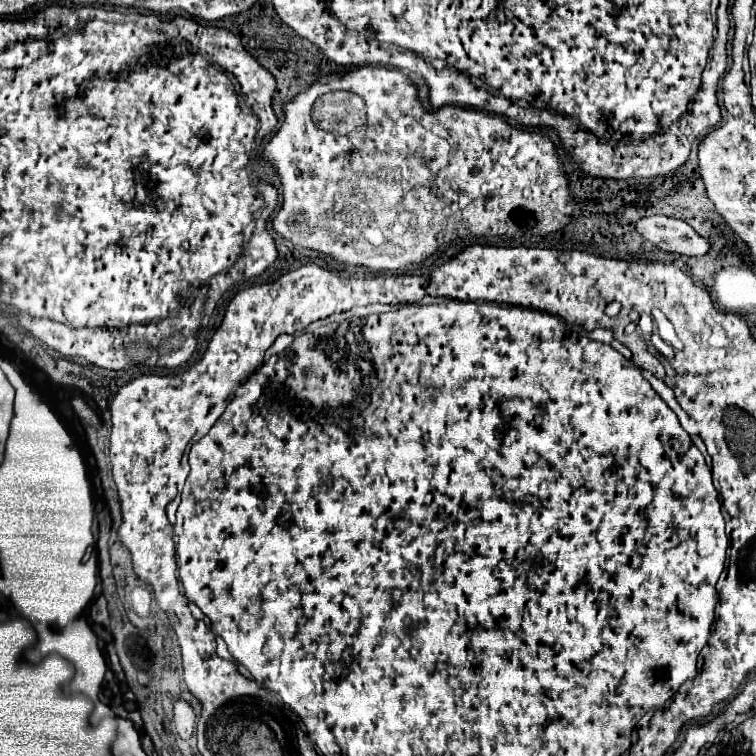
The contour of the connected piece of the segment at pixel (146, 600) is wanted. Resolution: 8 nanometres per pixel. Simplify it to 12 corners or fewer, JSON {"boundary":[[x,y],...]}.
{"boundary":[[147,588],[131,592],[131,606],[139,616],[151,614],[151,592]]}

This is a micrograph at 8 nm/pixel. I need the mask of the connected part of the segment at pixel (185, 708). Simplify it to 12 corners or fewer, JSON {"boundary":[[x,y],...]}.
{"boundary":[[185,700],[175,702],[177,734],[189,740],[195,730],[195,712]]}

